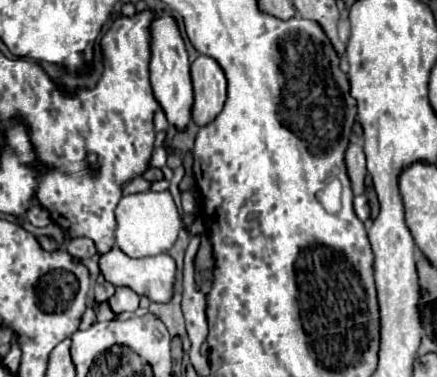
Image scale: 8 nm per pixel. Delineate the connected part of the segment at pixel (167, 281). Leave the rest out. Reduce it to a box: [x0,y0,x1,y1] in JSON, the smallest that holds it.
[100,247,176,303]

